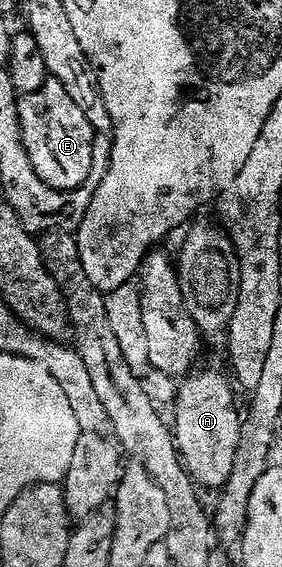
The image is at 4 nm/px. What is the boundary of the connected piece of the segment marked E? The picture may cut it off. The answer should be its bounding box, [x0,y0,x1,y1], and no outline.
[18,79,96,191]

